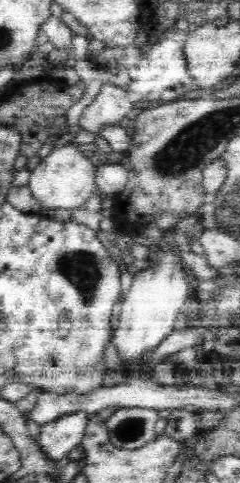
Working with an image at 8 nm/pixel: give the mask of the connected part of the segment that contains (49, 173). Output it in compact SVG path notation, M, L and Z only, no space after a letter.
M68 144L64 148L52 150L44 160L41 161L36 169L31 172L28 186L32 191L34 199L42 207L48 209L74 209L84 205L90 196L95 193L96 187L95 174L97 166L94 166L74 144Z

